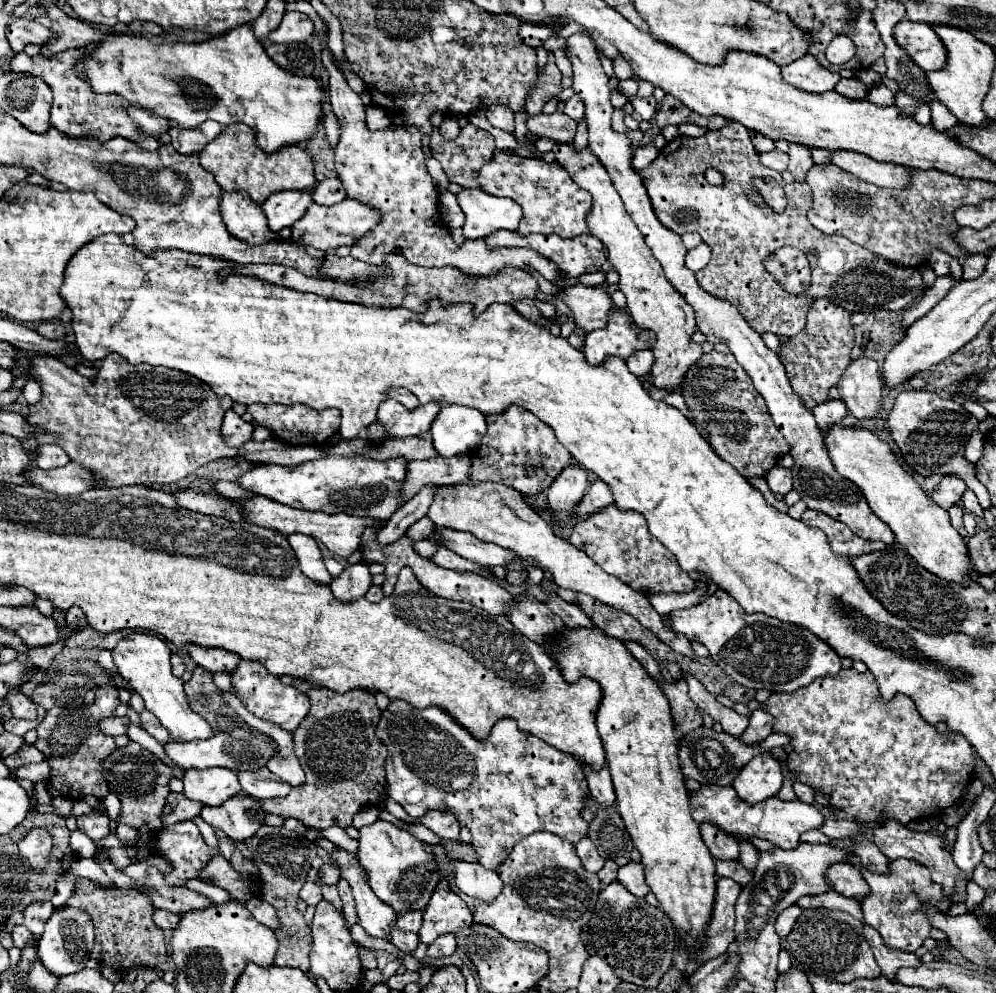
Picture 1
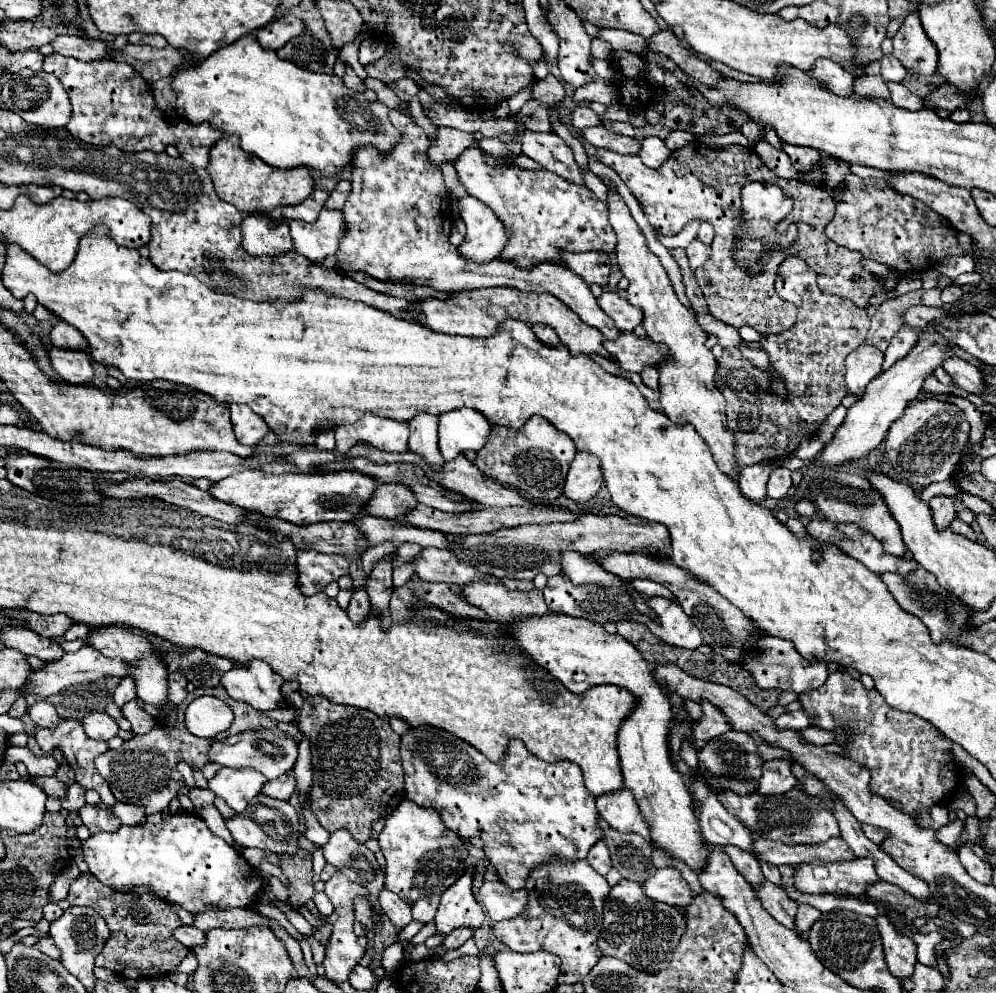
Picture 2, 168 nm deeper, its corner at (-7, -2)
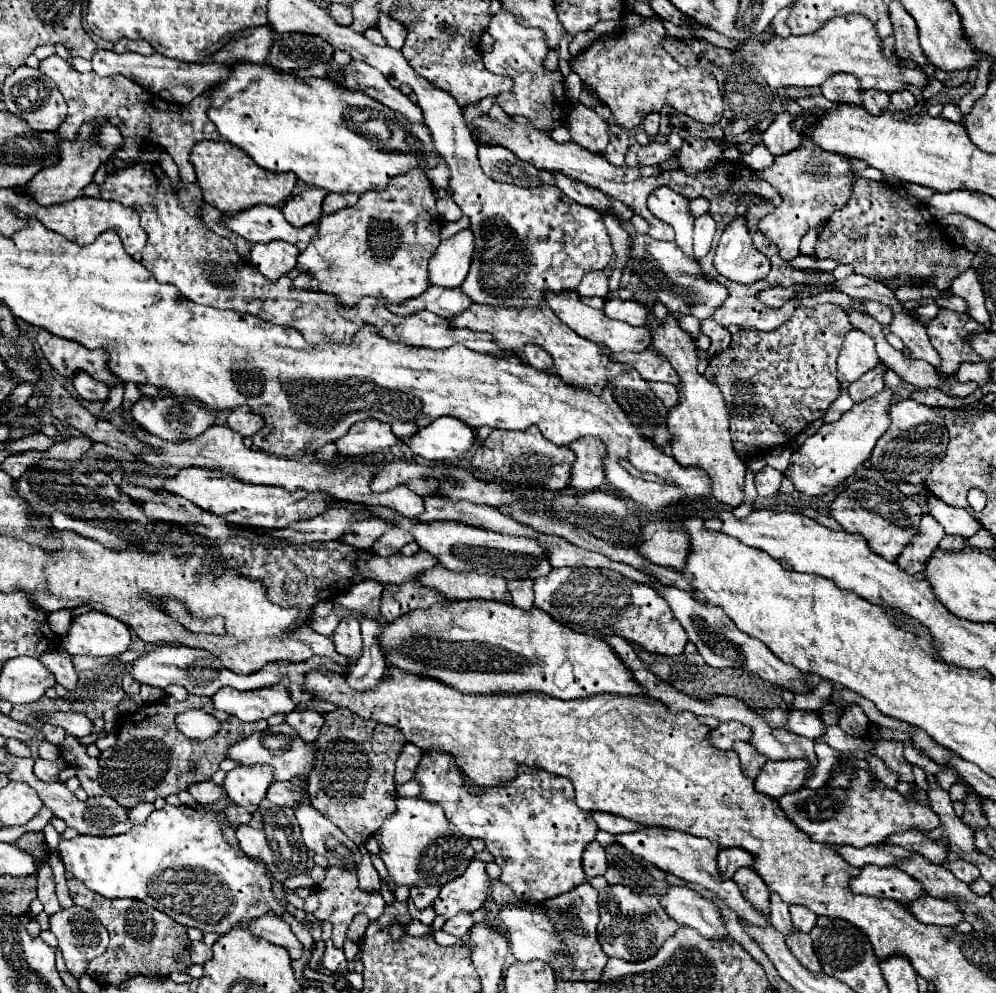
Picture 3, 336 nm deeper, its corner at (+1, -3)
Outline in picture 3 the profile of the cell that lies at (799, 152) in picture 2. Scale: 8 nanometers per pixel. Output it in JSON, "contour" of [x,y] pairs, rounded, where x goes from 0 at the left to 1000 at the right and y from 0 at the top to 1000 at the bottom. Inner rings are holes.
{"contour":[[[786,113],[782,115],[776,125],[766,133],[766,143],[770,147],[770,151],[776,155],[776,157],[782,157],[782,155],[788,155],[788,153],[794,153],[802,147],[802,141],[804,141],[804,133],[800,129],[796,129],[796,117],[792,113]]]}

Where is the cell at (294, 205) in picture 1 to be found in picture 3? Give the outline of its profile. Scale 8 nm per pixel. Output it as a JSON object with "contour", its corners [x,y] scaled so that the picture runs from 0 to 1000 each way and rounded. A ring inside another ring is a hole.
{"contour":[[[308,189],[306,193],[294,197],[284,207],[284,216],[286,216],[288,224],[292,228],[298,228],[298,230],[320,224],[324,218],[322,205],[324,205],[326,197],[328,197],[328,193],[324,193],[320,189]]]}

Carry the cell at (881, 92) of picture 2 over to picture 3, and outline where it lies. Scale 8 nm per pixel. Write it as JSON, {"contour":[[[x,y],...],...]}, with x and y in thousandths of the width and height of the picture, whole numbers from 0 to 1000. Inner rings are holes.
{"contour":[[[881,89],[866,93],[866,107],[874,115],[887,115],[887,111],[893,111],[893,95]]]}

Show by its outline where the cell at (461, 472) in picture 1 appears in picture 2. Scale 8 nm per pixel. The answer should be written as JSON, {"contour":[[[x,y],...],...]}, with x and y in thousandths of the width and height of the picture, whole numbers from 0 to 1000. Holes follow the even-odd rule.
{"contour":[[[383,486],[364,517],[397,523],[401,519],[409,519],[413,511],[419,511],[413,490],[407,490],[407,486]]]}

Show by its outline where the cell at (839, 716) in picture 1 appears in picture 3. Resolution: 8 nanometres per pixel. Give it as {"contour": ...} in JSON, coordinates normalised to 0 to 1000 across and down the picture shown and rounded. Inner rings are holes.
{"contour":[[[883,745],[879,749],[879,761],[883,761],[895,775],[903,777],[903,785],[917,790],[915,769],[907,763],[907,749],[905,747],[889,747],[889,745]]]}

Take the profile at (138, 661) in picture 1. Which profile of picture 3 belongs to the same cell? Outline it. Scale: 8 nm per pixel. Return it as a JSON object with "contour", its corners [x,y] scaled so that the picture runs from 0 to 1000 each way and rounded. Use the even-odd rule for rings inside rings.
{"contour":[[[95,614],[75,620],[65,640],[61,653],[67,649],[71,661],[117,661],[132,649],[132,634],[123,626]]]}

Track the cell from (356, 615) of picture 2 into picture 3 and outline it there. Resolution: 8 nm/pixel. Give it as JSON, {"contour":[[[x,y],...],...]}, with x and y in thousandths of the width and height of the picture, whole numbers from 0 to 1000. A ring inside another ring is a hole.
{"contour":[[[348,618],[336,632],[332,645],[336,649],[336,655],[342,661],[348,661],[348,665],[352,665],[352,669],[356,669],[362,661],[362,634],[360,634],[358,620]]]}

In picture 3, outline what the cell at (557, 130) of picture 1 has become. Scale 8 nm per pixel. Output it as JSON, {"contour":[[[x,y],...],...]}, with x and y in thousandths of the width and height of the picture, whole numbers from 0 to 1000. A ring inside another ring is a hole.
{"contour":[[[652,143],[650,147],[636,145],[636,149],[632,149],[632,153],[628,157],[628,163],[630,163],[630,167],[638,167],[638,169],[662,167],[664,163],[670,163],[676,157],[680,157],[680,155],[672,149],[672,145]]]}

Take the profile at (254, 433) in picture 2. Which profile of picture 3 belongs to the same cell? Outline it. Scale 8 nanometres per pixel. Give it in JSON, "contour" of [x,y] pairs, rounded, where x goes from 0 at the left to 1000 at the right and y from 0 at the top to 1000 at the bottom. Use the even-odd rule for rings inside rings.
{"contour":[[[244,409],[244,411],[236,411],[230,421],[228,421],[230,431],[234,431],[236,435],[240,435],[242,439],[254,439],[256,435],[260,435],[264,431],[264,421],[256,415],[252,415],[252,411]]]}

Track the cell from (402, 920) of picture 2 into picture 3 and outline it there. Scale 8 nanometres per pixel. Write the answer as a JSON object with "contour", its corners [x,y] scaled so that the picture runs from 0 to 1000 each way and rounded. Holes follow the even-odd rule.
{"contour":[[[366,852],[360,854],[364,858],[364,866],[358,870],[356,874],[356,880],[360,884],[360,890],[364,890],[364,894],[370,894],[370,896],[381,896],[381,890],[383,890],[383,884],[372,868],[372,860],[366,856]]]}

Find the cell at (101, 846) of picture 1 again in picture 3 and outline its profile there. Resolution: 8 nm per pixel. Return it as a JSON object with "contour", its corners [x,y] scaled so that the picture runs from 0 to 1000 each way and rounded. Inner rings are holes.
{"contour":[[[232,806],[222,816],[198,816],[190,812],[168,810],[164,816],[154,816],[144,830],[134,832],[128,840],[111,844],[91,844],[91,842],[75,842],[73,846],[61,844],[57,858],[65,876],[71,878],[81,888],[85,888],[89,896],[103,900],[105,904],[136,904],[148,908],[160,918],[178,926],[180,931],[188,935],[200,935],[202,939],[216,939],[224,943],[232,939],[236,933],[250,935],[250,931],[256,924],[262,924],[268,918],[284,922],[286,908],[274,902],[270,878],[266,876],[266,872],[258,870],[254,864],[246,862],[244,858],[228,850],[220,830],[222,826],[238,834],[242,830],[252,828],[252,818],[240,814],[240,810]]]}

